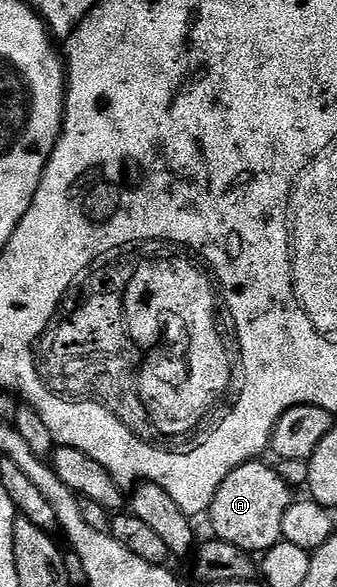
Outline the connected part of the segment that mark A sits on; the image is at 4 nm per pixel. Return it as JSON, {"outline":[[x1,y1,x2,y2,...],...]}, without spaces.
{"outline":[[255,459,238,465,220,483,220,487,214,492,214,498,208,510,210,525,214,528,213,536,224,543,232,543,232,547,240,547,245,553,261,555,267,553,271,547,283,540,281,524,284,513,288,511,292,502,292,486,280,477,273,464,265,465,265,460]]}

